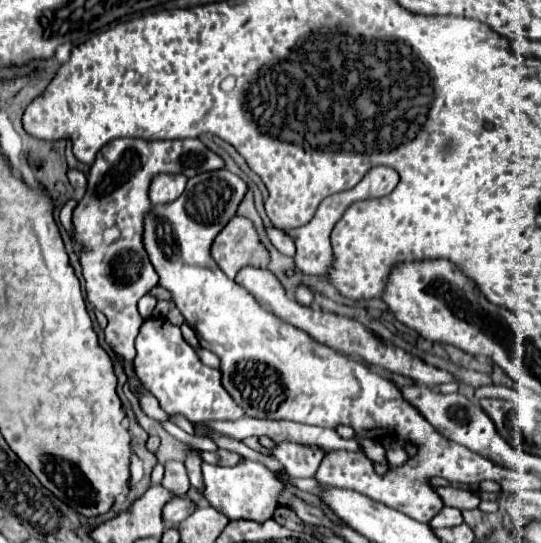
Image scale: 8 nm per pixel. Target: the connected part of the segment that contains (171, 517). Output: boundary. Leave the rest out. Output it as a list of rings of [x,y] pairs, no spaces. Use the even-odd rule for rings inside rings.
[[[184,497],[184,499],[172,499],[166,509],[164,509],[164,515],[162,515],[162,521],[168,525],[168,527],[174,527],[178,525],[182,519],[186,519],[188,515],[192,515],[196,509],[196,505]]]

